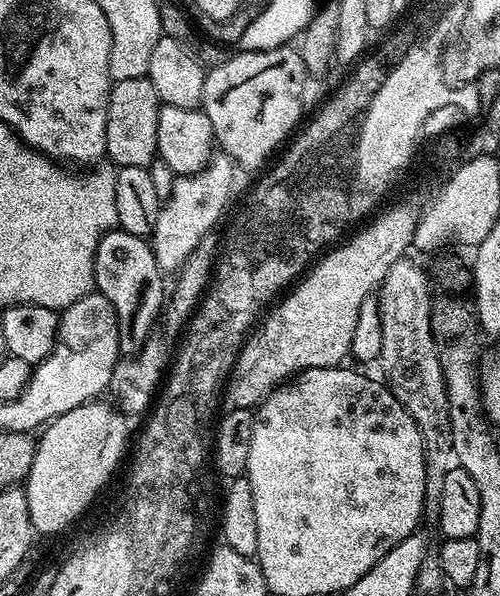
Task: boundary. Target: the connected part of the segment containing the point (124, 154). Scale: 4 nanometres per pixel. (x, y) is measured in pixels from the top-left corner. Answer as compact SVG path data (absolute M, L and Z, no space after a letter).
M149 78L120 80L110 87L108 104L108 124L106 125L106 158L115 167L149 167L158 158L156 126L160 103L156 88L152 88Z

